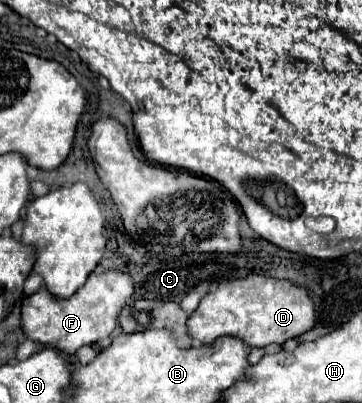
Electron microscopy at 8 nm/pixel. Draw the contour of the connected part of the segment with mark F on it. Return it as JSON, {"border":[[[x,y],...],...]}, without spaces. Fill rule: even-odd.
{"border":[[[104,271],[90,275],[88,281],[70,297],[54,299],[46,287],[22,301],[22,331],[26,339],[58,349],[62,353],[76,353],[82,345],[92,345],[106,339],[118,327],[118,313],[134,293],[134,281],[124,271]]]}

